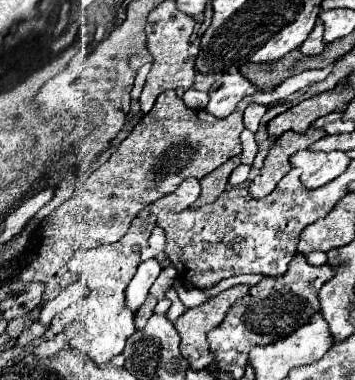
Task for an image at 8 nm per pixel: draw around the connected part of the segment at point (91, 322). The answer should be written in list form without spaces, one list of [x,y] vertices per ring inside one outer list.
[[[187,178],[173,194],[167,194],[167,196],[155,200],[143,212],[139,212],[139,216],[133,220],[129,232],[119,242],[115,242],[111,246],[99,246],[99,248],[87,250],[87,252],[77,252],[69,260],[69,270],[79,274],[81,278],[85,278],[85,282],[91,290],[91,294],[87,296],[91,314],[85,318],[83,332],[71,340],[71,346],[89,354],[95,360],[95,364],[105,364],[113,356],[121,354],[125,340],[135,332],[135,324],[133,324],[135,314],[125,304],[125,288],[137,272],[137,266],[141,262],[141,252],[149,246],[147,240],[151,236],[151,230],[157,226],[157,218],[163,212],[181,212],[181,210],[189,208],[199,198],[199,192],[201,192],[199,180]]]

